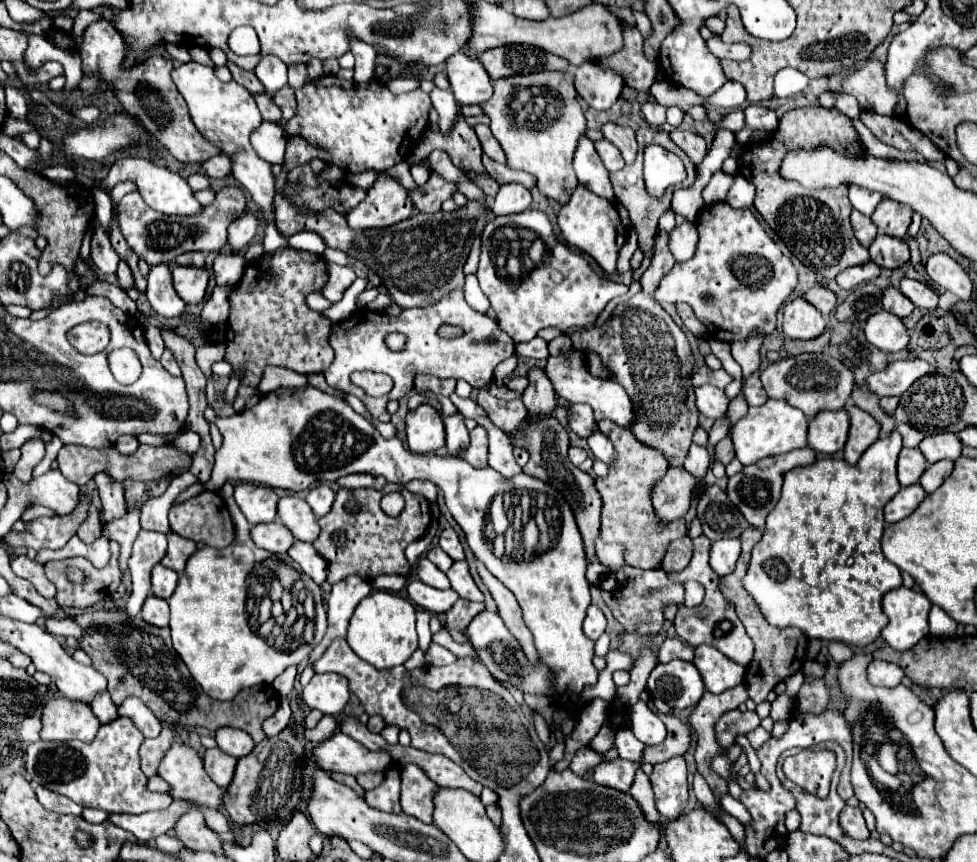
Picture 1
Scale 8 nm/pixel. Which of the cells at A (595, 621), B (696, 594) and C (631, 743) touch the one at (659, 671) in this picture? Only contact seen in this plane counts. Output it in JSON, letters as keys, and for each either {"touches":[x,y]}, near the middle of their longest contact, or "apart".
{"A":"apart","B":"apart","C":"apart"}

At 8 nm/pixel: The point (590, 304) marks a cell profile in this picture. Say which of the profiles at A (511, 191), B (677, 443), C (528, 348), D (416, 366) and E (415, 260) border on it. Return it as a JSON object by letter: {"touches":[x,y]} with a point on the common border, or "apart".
{"A":{"touches":[511,214]},"B":{"touches":[585,327]},"C":{"touches":[526,341]},"D":{"touches":[504,331]},"E":{"touches":[485,225]}}

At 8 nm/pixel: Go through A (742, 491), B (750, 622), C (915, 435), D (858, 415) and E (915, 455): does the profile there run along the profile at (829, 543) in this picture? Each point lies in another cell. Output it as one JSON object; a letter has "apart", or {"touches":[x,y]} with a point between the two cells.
{"A":{"touches":[781,488]},"B":{"touches":[756,602]},"C":{"touches":[900,435]},"D":{"touches":[862,454]},"E":{"touches":[896,468]}}

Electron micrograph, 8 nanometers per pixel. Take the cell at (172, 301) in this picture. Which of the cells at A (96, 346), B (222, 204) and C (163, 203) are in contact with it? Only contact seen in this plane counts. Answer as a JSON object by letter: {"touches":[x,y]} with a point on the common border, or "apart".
{"A":"apart","B":{"touches":[160,262]},"C":"apart"}

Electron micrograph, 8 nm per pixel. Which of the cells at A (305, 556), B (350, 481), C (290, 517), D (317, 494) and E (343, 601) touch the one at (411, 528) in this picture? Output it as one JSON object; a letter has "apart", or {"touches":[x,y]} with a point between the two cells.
{"A":{"touches":[322,557]},"B":{"touches":[362,487]},"C":{"touches":[319,530]},"D":{"touches":[331,505]},"E":{"touches":[352,574]}}

